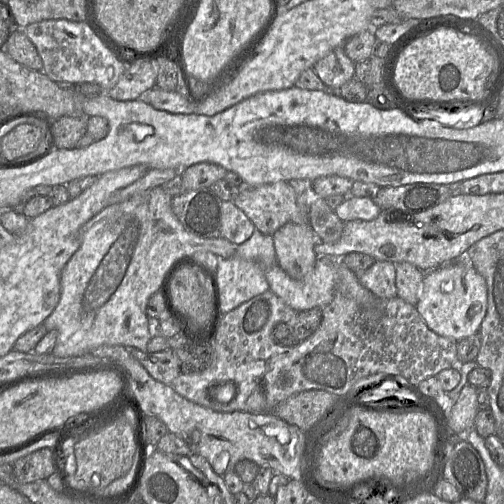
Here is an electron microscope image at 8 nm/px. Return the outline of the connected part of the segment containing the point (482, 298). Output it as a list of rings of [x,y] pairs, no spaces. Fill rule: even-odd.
[[[465,258],[424,272],[422,295],[416,308],[427,326],[456,341],[479,332],[488,306],[485,278]]]

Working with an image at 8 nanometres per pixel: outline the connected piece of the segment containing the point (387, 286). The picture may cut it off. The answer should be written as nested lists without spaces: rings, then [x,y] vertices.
[[[375,261],[359,278],[359,282],[375,296],[389,300],[397,296],[395,263]]]

